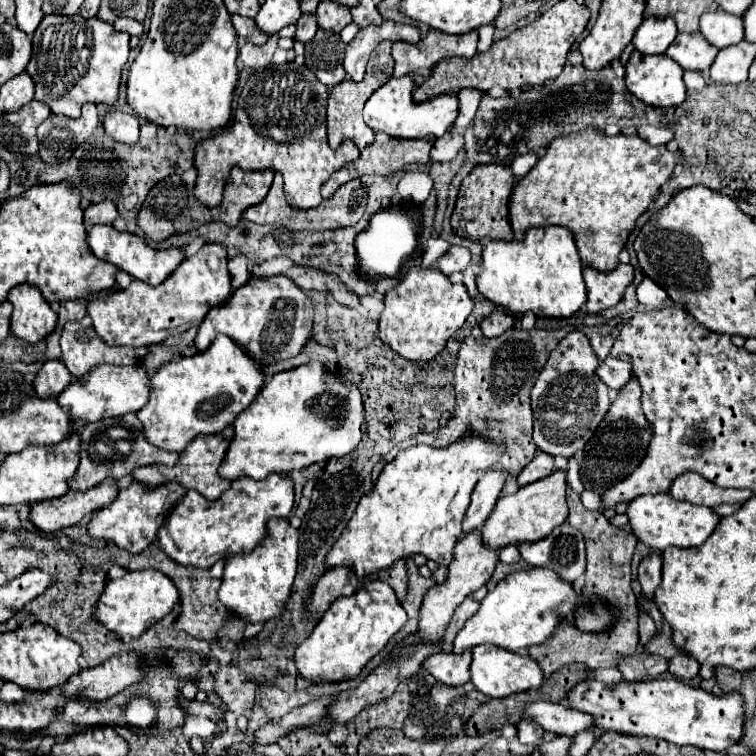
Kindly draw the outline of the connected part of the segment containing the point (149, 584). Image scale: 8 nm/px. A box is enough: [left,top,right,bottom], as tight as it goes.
[94,569,180,637]

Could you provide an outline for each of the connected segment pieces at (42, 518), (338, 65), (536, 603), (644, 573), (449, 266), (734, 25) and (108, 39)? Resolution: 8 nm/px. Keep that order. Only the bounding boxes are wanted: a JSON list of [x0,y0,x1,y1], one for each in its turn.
[[30,479,120,533],[306,29,346,89],[454,567,578,653],[638,551,662,601],[436,245,472,275],[700,9,744,49],[26,15,130,117]]

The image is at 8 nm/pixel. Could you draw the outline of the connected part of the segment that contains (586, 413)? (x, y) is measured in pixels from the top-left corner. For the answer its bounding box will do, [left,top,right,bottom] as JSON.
[532,331,610,459]

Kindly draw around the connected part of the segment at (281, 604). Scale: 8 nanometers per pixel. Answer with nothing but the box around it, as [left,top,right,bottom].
[218,519,298,623]

